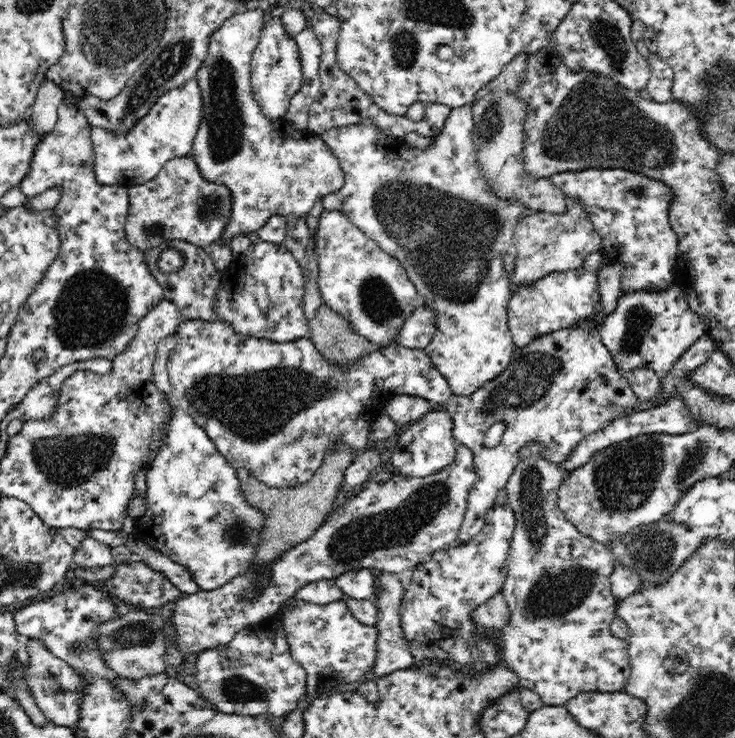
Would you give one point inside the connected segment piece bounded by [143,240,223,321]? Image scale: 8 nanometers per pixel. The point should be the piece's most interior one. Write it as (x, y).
(193, 287)

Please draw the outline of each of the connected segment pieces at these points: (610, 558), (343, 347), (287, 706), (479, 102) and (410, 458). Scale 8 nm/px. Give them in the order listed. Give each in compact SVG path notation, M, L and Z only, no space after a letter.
M528 446L522 452L522 456L526 457L512 472L511 478L508 479L507 489L508 505L511 505L512 512L515 513L515 531L511 540L511 548L508 554L505 566L506 578L501 592L510 607L510 622L504 626L501 635L501 650L503 650L503 663L506 668L513 672L519 680L519 687L533 690L540 698L541 702L546 706L565 705L571 698L578 696L583 692L618 692L624 691L624 685L627 683L631 673L630 657L628 656L628 640L612 635L611 624L617 617L616 600L611 591L611 574L618 566L614 555L609 551L605 543L596 542L590 537L580 534L580 531L572 524L571 521L564 516L564 513L557 505L558 492L563 478L565 477L561 471L559 463L550 462L538 454L537 446Z
M326 304L309 320L309 337L323 356L336 364L348 364L348 360L376 350L376 344L356 333L351 321Z
M275 614L261 619L260 623L239 630L226 644L198 653L195 667L195 684L198 684L198 693L213 708L225 715L252 716L253 718L265 715L266 719L283 720L309 691L306 684L306 671L292 658L285 630Z
M519 55L507 68L486 87L480 89L474 98L472 114L474 119L473 146L477 166L489 187L490 194L496 199L516 199L530 214L551 212L563 215L567 211L567 197L550 179L532 179L525 174L522 163L525 132L522 122L528 113L527 102L518 97L517 88L522 76L527 72L529 57Z
M433 410L414 421L414 424L404 430L395 442L389 463L391 469L396 474L407 477L423 477L440 472L441 468L452 464L458 442L454 440L452 434L453 420L451 418L446 410Z

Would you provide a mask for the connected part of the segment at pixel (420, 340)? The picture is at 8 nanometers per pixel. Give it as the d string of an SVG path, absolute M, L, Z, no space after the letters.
M422 304L406 319L397 337L397 344L410 349L425 350L436 333L434 313Z

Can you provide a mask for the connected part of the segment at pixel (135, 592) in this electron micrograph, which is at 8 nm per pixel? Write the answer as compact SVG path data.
M120 562L112 578L103 581L103 590L137 610L156 610L166 602L185 596L164 573L142 562Z

